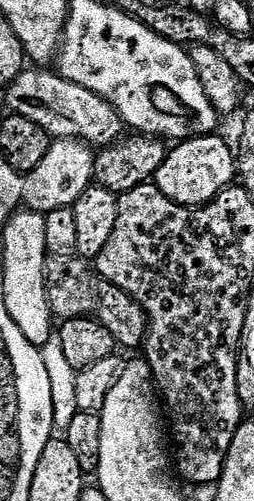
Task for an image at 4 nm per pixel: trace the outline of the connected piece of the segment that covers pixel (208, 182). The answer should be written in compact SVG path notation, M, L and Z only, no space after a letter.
M214 133L201 135L198 139L186 139L178 142L174 151L172 148L166 154L163 165L159 165L157 170L155 182L168 199L184 207L204 207L234 182L238 174L235 151L219 136L220 134Z

